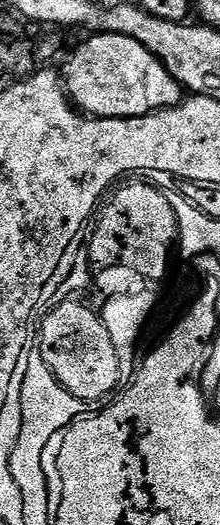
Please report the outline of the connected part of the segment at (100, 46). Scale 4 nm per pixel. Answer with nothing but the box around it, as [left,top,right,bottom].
[64,33,155,119]

